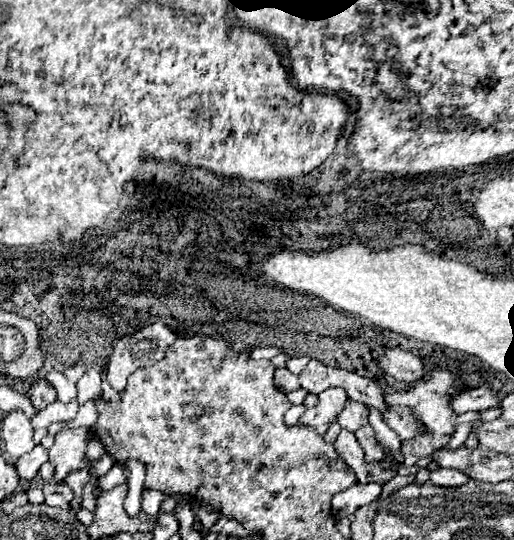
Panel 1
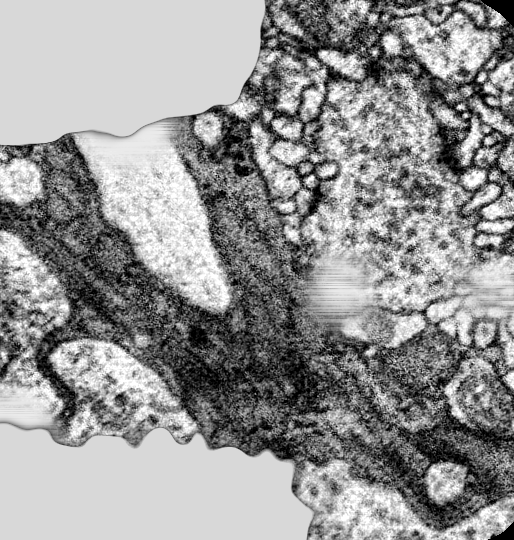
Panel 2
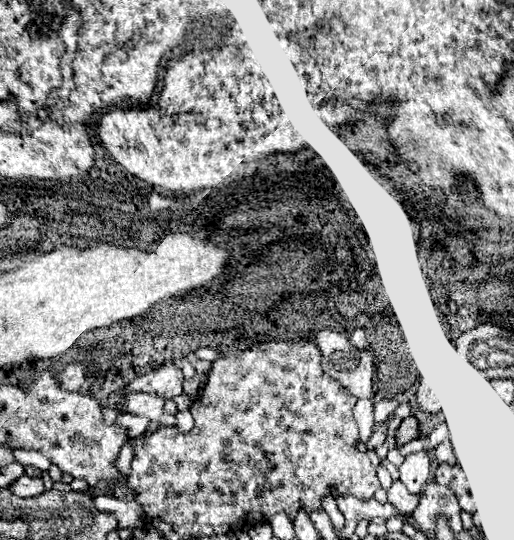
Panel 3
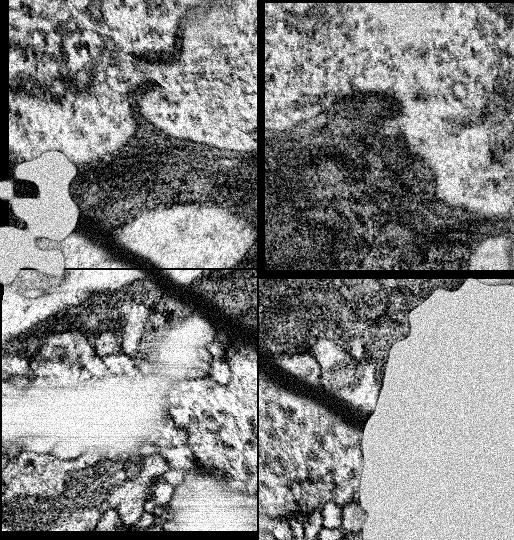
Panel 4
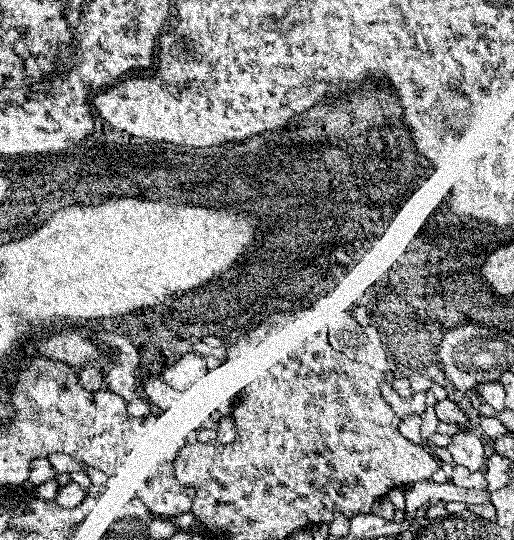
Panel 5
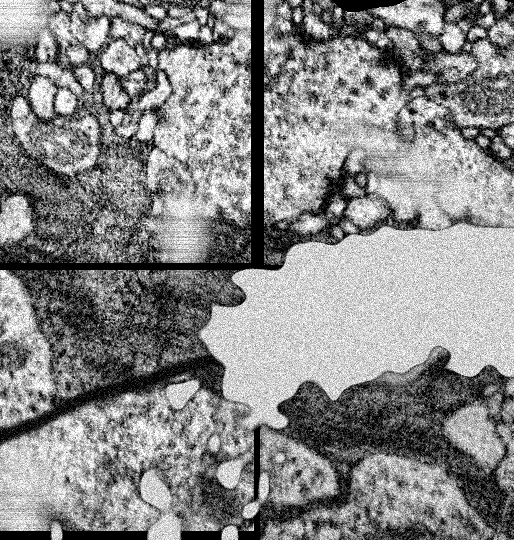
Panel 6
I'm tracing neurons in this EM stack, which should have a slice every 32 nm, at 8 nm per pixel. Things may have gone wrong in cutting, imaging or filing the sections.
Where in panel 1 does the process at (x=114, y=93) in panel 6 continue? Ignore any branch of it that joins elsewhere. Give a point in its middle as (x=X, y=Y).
(x=42, y=394)

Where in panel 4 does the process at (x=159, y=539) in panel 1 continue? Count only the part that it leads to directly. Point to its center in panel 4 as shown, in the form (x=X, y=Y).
(x=327, y=536)

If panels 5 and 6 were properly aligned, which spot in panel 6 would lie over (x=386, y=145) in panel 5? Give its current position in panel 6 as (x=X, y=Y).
(x=88, y=360)

